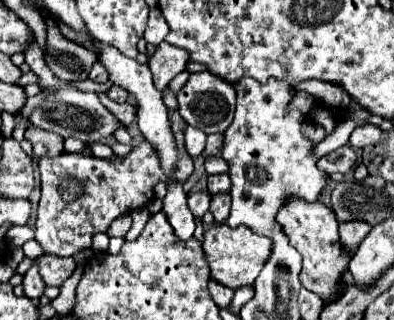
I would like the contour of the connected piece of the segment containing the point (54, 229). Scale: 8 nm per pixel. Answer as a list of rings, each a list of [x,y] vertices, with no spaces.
[[[147,141],[135,147],[127,157],[97,159],[97,157],[85,157],[79,153],[61,153],[59,157],[41,157],[39,171],[41,171],[41,201],[37,207],[35,241],[43,247],[45,253],[59,255],[59,257],[71,257],[77,251],[91,247],[91,237],[95,233],[107,231],[111,221],[117,219],[119,215],[145,207],[155,197],[153,193],[155,183],[169,181],[165,179],[165,173],[161,173],[157,153],[153,153]]]

